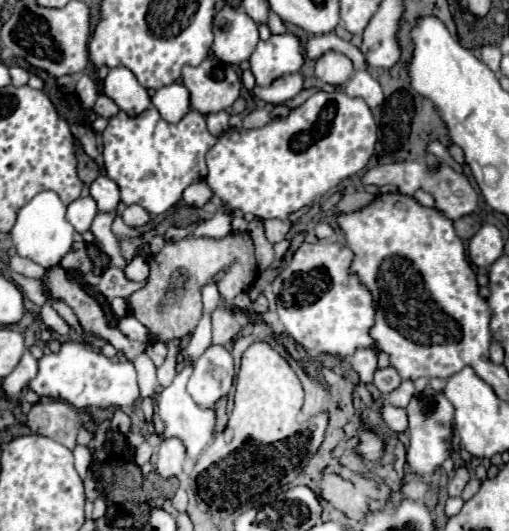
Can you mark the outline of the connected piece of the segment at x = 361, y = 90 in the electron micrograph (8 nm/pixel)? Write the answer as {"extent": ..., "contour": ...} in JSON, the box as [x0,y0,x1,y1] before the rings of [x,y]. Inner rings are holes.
{"extent":[346,71,384,109],"contour":[[[356,71],[354,73],[350,83],[346,83],[346,95],[364,99],[370,109],[376,109],[384,101],[380,83],[366,71]]]}

